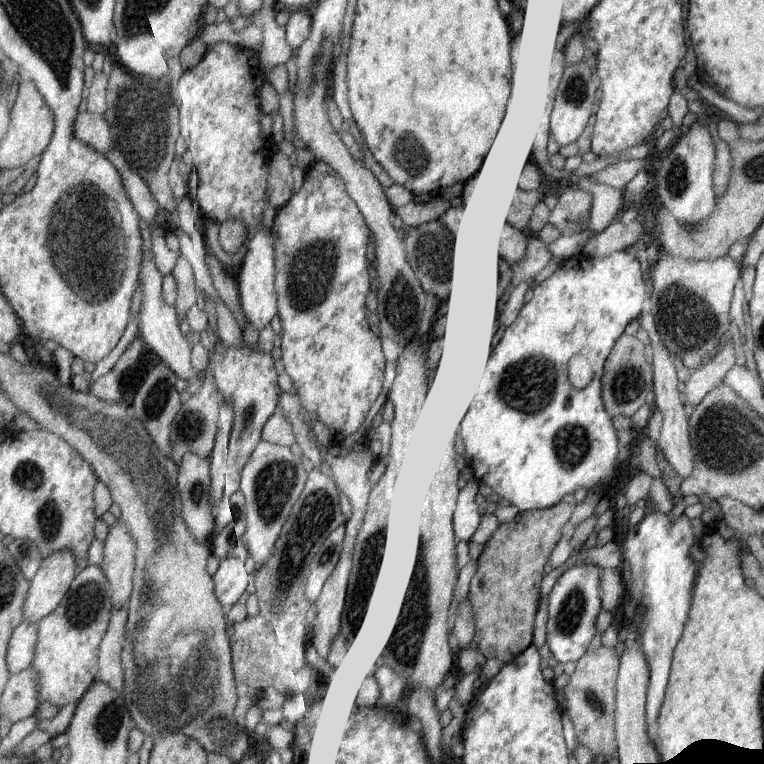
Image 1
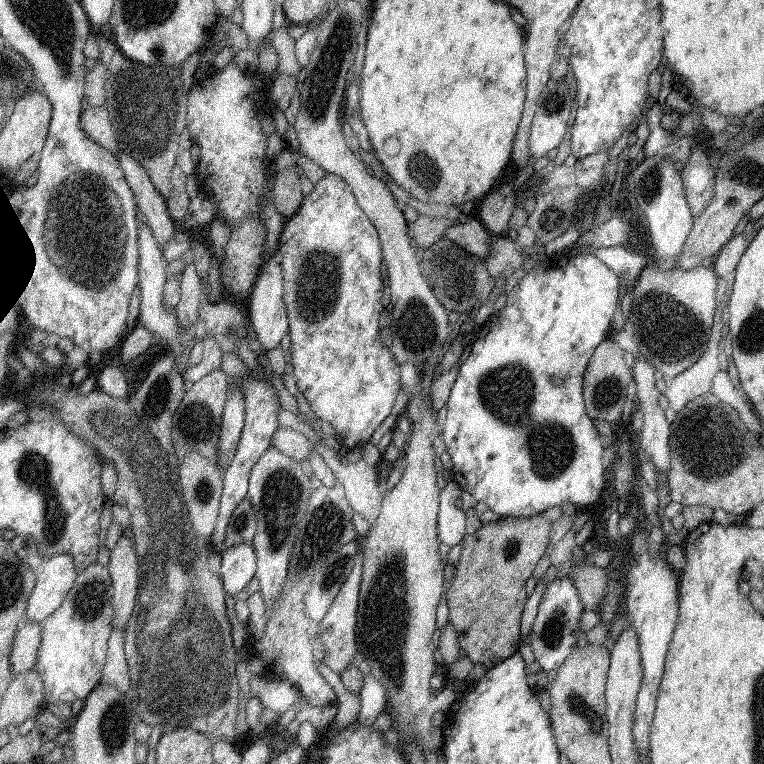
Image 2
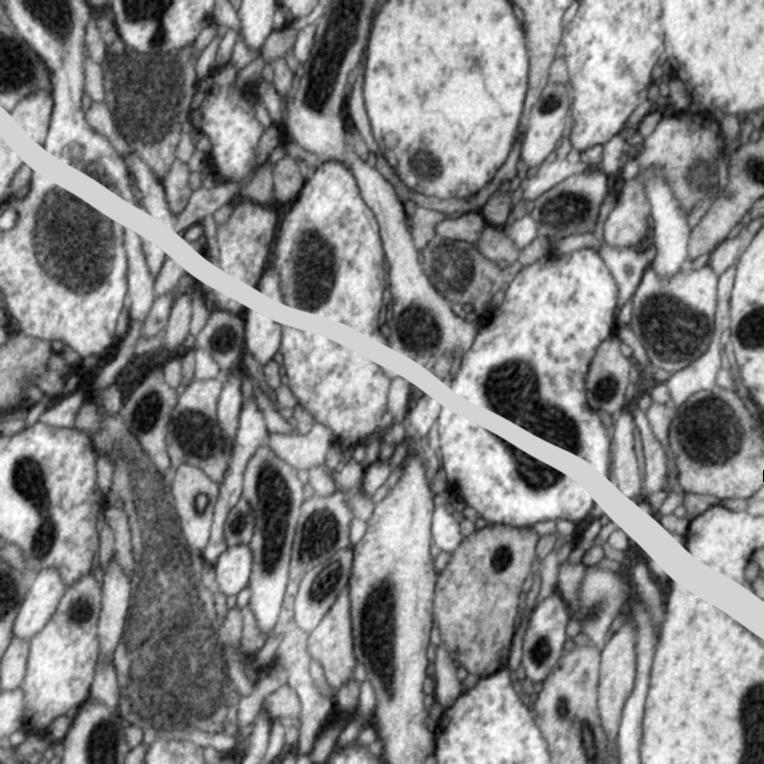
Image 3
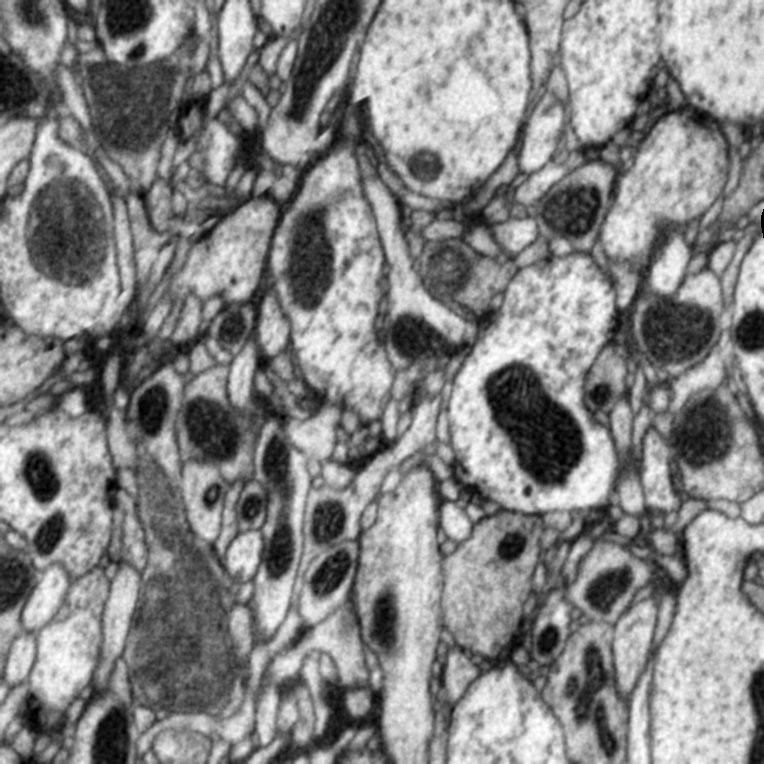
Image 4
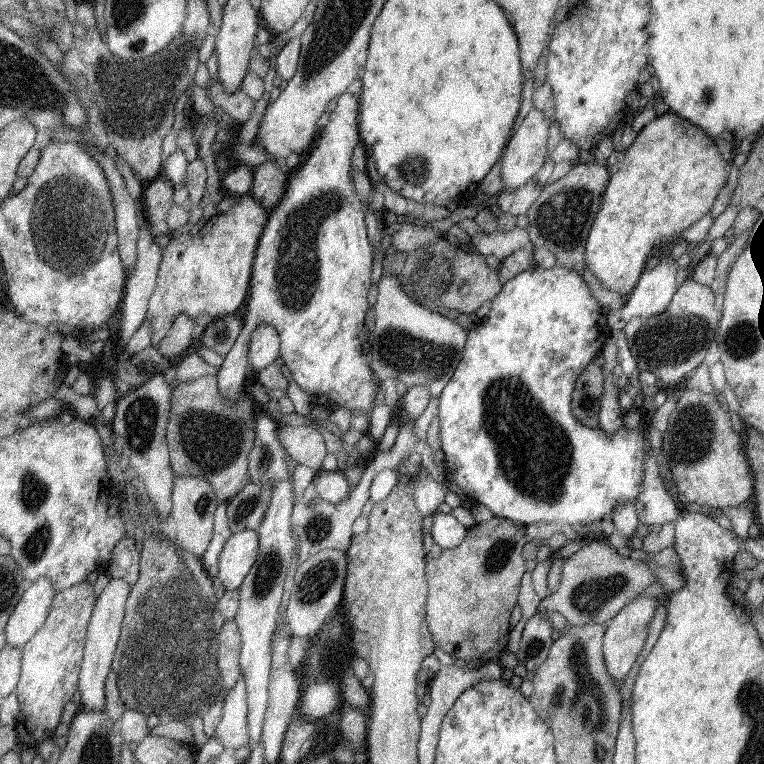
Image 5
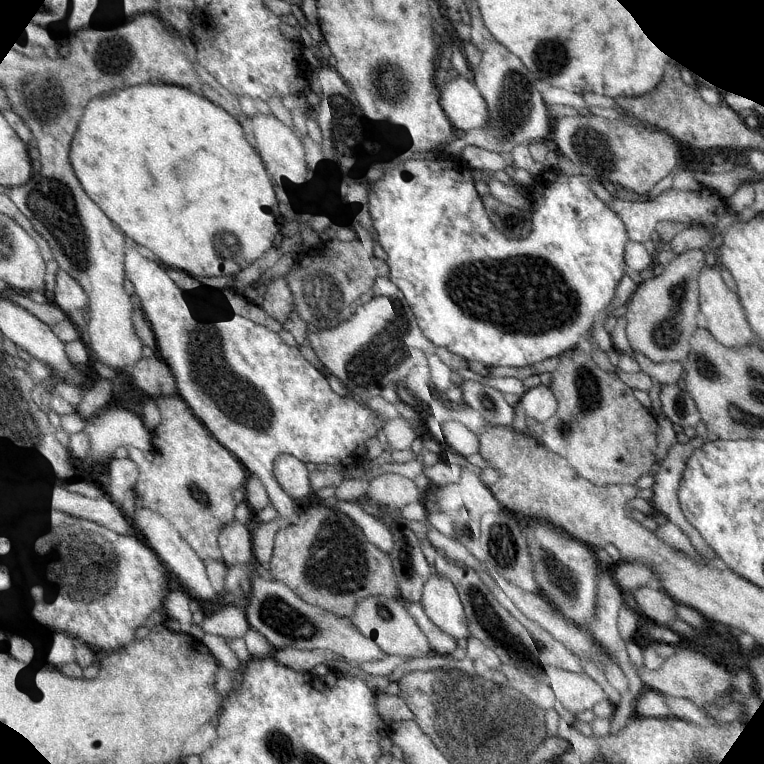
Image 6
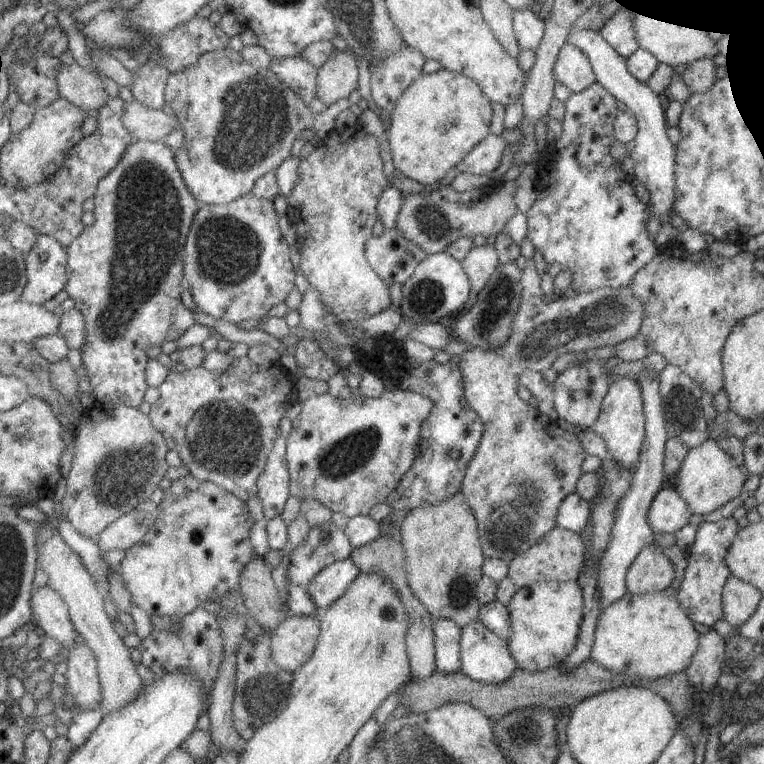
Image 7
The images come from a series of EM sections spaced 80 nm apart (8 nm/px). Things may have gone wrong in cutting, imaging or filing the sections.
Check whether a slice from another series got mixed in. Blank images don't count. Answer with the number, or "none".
7

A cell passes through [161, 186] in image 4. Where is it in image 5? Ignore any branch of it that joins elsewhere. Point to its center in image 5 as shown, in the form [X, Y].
[158, 196]

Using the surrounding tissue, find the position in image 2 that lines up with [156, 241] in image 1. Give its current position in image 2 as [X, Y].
[163, 234]

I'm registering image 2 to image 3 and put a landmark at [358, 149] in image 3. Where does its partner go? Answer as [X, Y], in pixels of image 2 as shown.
[353, 156]

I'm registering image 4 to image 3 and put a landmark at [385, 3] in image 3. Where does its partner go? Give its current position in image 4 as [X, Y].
[373, 16]

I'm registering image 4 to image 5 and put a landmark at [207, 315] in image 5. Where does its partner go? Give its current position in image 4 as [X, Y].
[215, 308]

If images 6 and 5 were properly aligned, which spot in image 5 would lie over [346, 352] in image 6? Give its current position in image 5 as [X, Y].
[392, 327]

